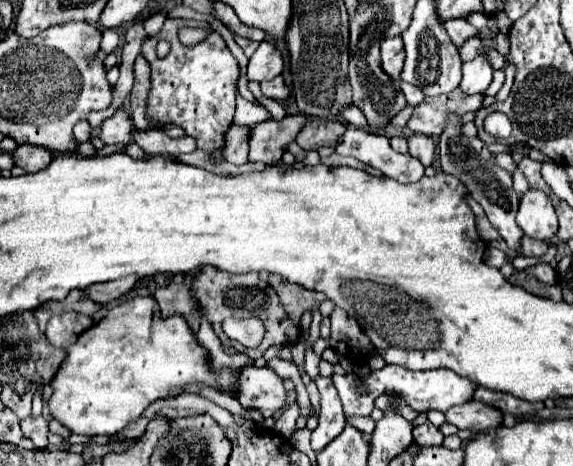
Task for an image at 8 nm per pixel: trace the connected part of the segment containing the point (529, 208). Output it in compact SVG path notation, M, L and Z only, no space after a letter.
M527 190L517 212L519 228L535 240L553 240L557 234L557 214L551 198L541 190Z

